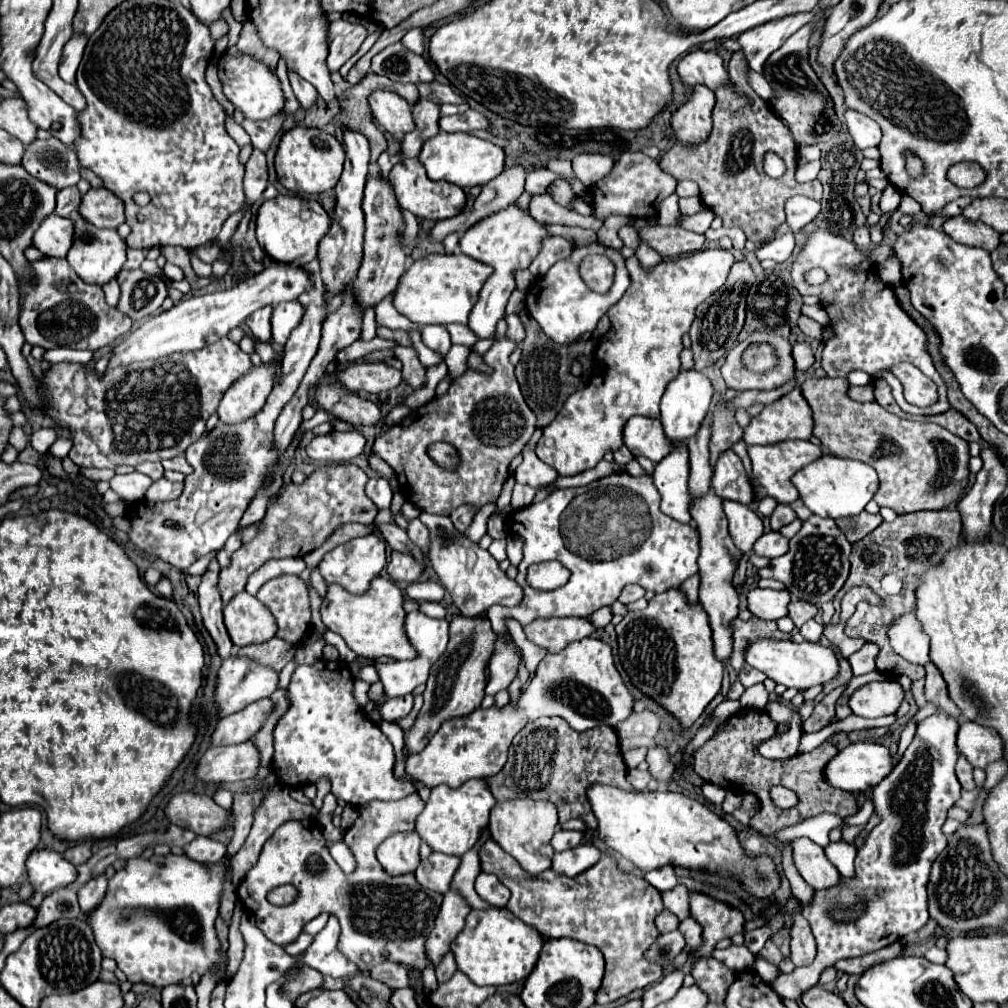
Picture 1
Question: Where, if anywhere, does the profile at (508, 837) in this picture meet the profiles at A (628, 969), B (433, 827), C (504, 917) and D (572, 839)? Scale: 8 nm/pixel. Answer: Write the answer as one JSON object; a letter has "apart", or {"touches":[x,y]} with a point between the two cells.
{"A":{"touches":[517,860]},"B":{"touches":[488,815]},"C":"apart","D":{"touches":[551,839]}}

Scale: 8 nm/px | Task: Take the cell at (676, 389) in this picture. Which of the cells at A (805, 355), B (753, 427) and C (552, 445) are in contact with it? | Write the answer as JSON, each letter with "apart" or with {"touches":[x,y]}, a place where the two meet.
{"A":"apart","B":"apart","C":{"touches":[663,393]}}

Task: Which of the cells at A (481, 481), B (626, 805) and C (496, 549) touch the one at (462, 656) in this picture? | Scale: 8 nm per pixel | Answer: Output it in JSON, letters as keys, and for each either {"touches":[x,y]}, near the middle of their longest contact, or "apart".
{"A":"apart","B":"apart","C":"apart"}

